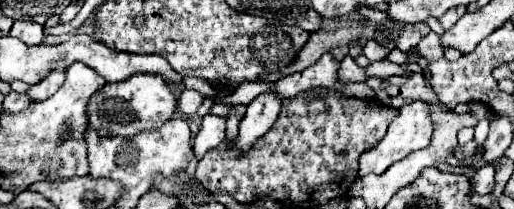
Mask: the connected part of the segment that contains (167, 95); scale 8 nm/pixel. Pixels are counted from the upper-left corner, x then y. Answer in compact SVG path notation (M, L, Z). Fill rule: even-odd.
M132 75L120 83L106 83L88 103L88 123L98 129L100 135L132 137L144 129L162 127L176 109L176 97L168 83L160 75Z

